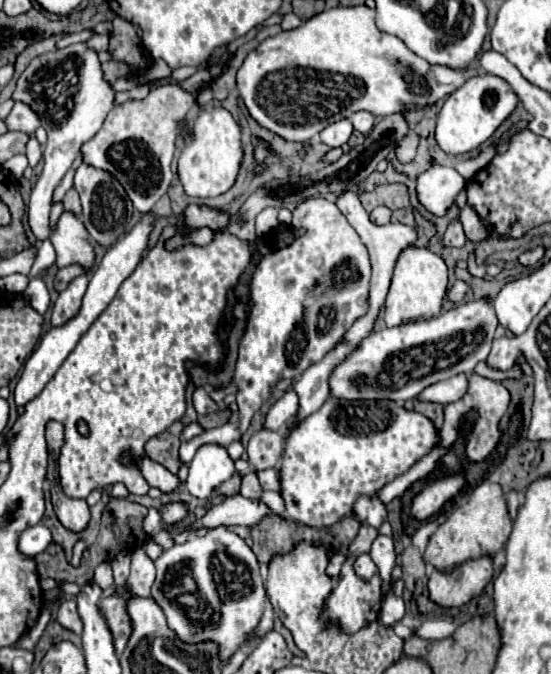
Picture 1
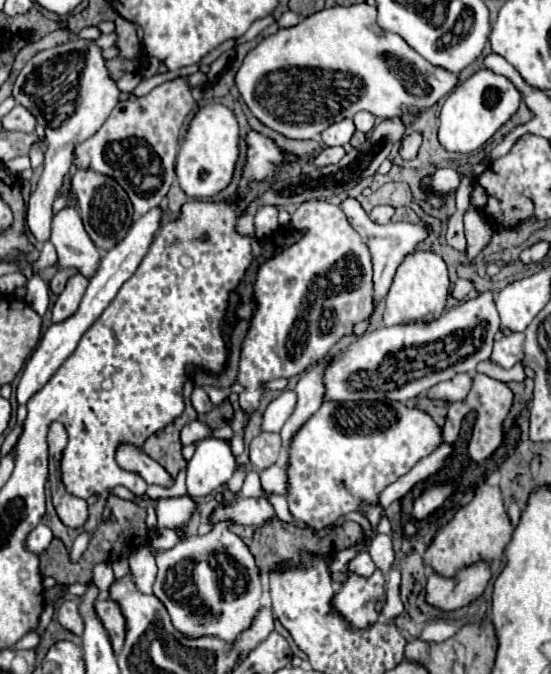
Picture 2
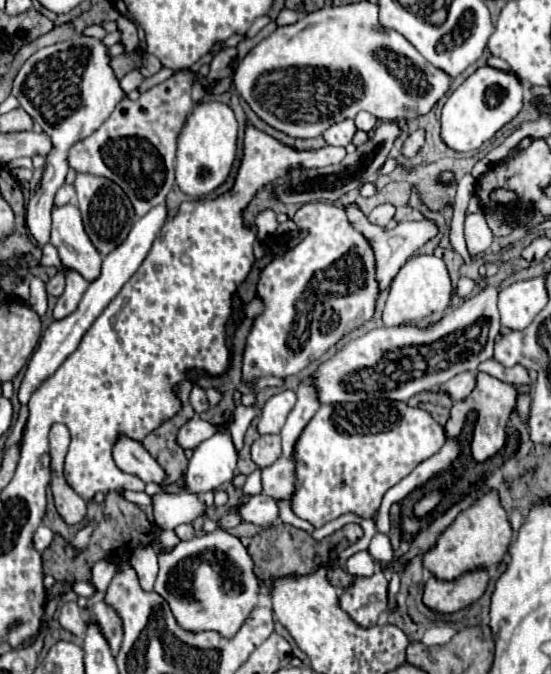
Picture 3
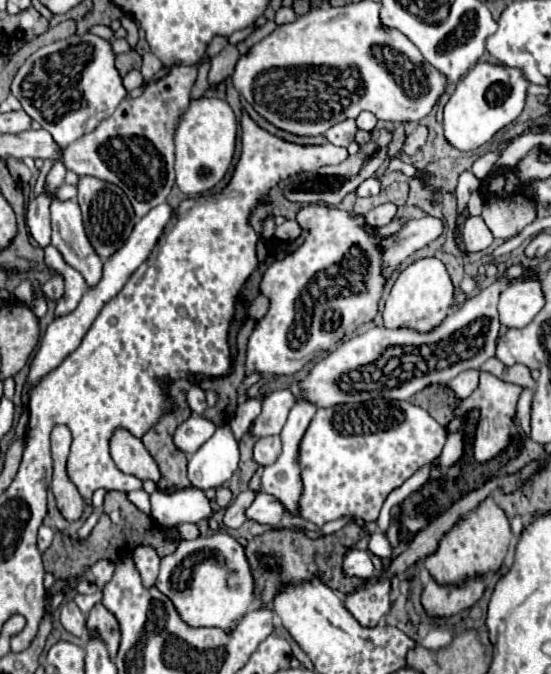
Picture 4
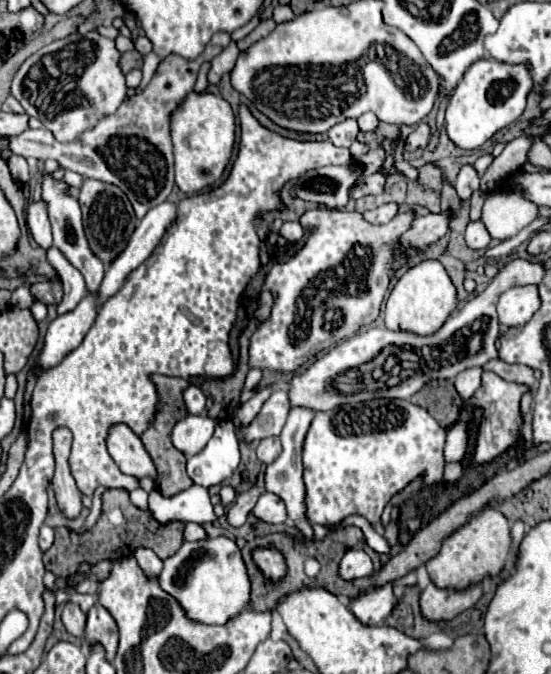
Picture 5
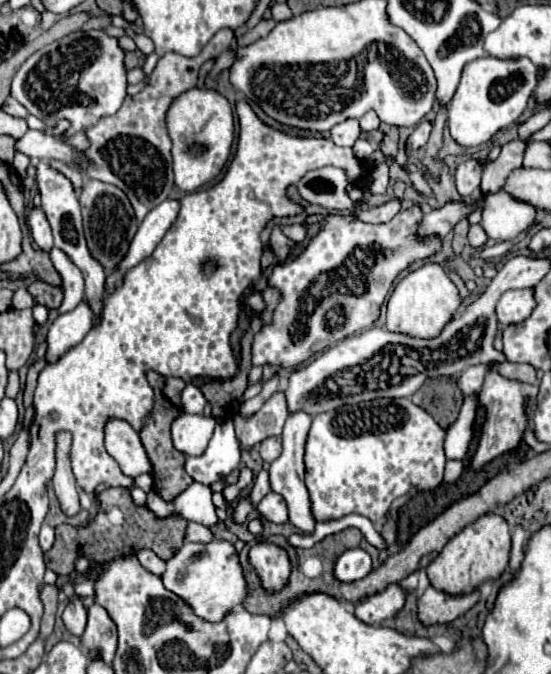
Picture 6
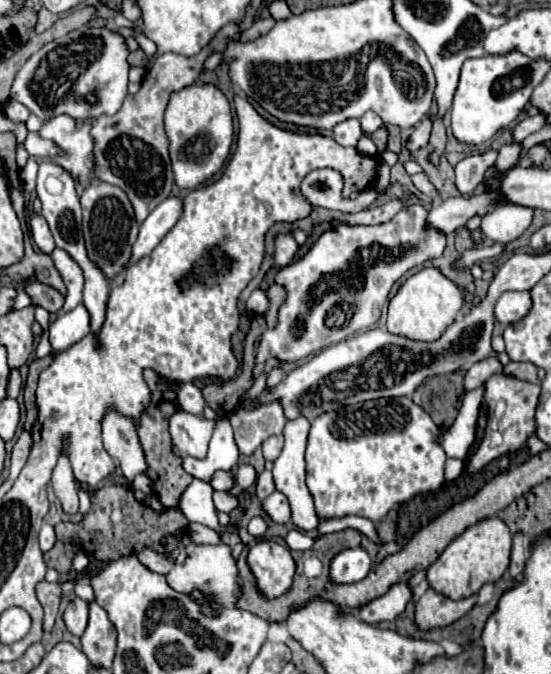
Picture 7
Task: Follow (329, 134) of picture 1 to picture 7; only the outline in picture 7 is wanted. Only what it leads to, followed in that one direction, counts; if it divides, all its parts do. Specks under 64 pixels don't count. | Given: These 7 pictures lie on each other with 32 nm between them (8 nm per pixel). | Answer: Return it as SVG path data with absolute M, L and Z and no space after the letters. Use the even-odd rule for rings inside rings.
M350 118L350 120L344 120L340 124L334 126L332 130L332 138L340 144L340 146L356 146L356 142L362 138L362 128L360 128L360 122L356 118Z

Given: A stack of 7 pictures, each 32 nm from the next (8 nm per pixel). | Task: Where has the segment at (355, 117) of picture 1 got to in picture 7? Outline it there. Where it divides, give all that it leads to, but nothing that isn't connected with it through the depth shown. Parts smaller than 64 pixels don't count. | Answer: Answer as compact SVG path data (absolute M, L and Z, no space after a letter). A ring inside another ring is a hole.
M366 112L366 114L360 118L360 124L362 124L362 130L364 130L366 134L372 134L372 132L376 132L376 130L382 126L382 120L380 120L380 116L378 116L376 112Z

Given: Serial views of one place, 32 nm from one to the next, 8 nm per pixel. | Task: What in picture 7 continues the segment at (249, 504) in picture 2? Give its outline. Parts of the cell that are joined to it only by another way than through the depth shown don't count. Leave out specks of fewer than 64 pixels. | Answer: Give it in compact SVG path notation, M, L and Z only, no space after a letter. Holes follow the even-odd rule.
M272 492L268 498L264 498L262 510L268 514L270 520L274 520L278 524L290 522L290 506L288 506L286 496L280 492Z

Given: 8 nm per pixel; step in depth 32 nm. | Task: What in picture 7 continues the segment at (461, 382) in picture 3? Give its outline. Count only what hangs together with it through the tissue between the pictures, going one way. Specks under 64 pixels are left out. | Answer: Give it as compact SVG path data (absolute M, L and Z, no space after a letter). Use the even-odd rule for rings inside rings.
M488 358L482 362L476 362L466 374L464 374L464 390L470 392L478 386L482 386L490 374L502 374L502 364L496 358Z

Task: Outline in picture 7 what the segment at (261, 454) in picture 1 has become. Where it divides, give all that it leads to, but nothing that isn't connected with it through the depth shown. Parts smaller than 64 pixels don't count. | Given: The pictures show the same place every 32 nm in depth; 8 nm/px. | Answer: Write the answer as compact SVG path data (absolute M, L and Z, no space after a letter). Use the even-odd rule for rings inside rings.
M270 436L270 438L262 444L262 456L264 456L266 460L276 460L280 452L282 452L282 436Z

